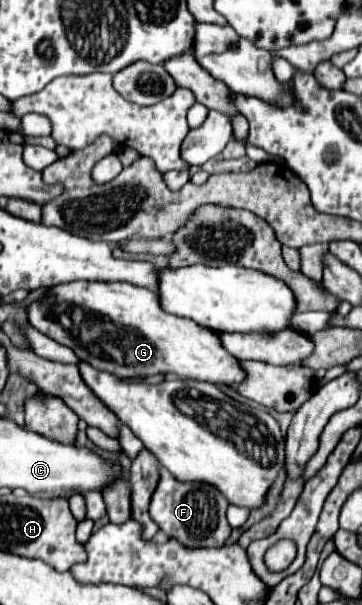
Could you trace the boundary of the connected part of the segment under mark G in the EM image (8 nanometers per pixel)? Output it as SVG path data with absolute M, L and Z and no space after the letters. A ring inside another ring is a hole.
M88 280L56 284L40 300L30 302L26 314L36 330L72 348L80 360L120 378L148 378L164 372L212 384L244 380L238 360L228 356L214 330L166 314L148 288Z

